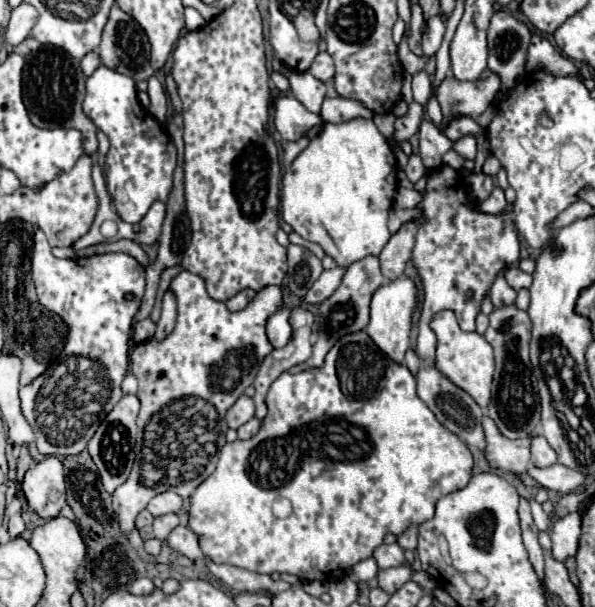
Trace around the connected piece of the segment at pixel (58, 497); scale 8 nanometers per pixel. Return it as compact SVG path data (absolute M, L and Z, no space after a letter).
M46 457L32 465L22 481L28 505L44 519L52 519L66 505L64 465L58 457Z

